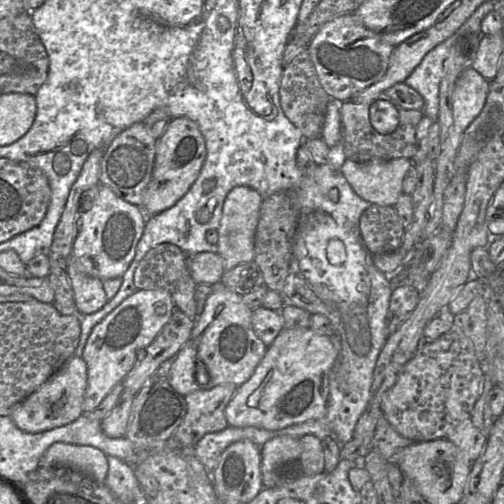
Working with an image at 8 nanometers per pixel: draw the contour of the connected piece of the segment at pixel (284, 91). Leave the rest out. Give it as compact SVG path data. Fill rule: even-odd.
M307 49L299 53L285 66L280 83L279 97L285 116L301 131L303 137L305 139L320 138L327 104L331 97L321 86Z

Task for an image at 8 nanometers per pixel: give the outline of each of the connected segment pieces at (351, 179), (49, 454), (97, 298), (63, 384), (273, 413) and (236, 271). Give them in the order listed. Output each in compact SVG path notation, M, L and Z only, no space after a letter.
M408 158L372 159L357 163L346 159L341 173L362 199L381 206L394 206L403 192L403 180L412 167Z
M53 443L42 455L40 466L63 466L82 472L99 483L105 483L107 456L93 446Z
M71 257L65 260L65 270L74 294L75 306L83 314L100 310L107 302L103 281L80 272Z
M71 356L36 391L14 407L10 417L14 424L27 433L39 433L67 425L83 412L83 400L87 387L87 364L82 357Z
M309 327L284 328L267 347L252 376L241 384L225 408L230 426L254 426L280 430L326 415L329 395L329 373L337 350L329 336Z
M253 260L224 271L218 284L239 295L245 295L263 285L264 279L260 268Z

